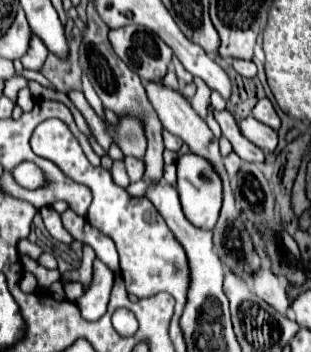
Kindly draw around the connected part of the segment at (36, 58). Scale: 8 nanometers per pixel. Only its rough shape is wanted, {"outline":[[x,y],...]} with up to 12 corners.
{"outline":[[32,36],[30,50],[22,58],[26,70],[40,72],[48,50],[38,36]]}

